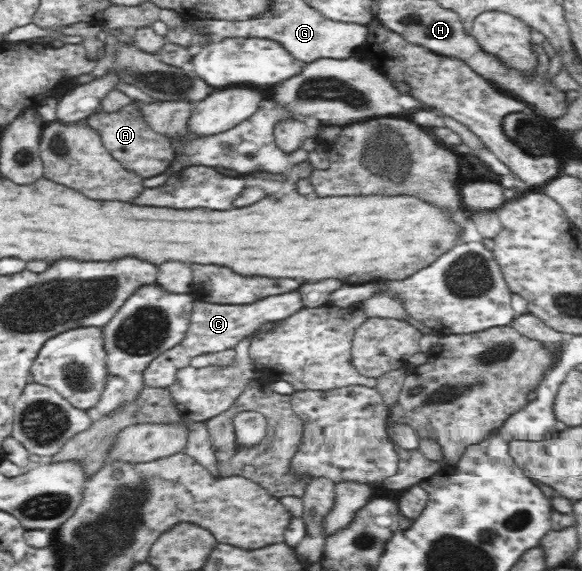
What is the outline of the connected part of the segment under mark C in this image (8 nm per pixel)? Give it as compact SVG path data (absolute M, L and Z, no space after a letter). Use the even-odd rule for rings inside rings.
M288 292L280 296L268 296L252 304L212 304L207 300L196 300L190 313L190 324L180 344L160 353L143 372L146 387L169 388L176 380L175 374L191 364L195 356L236 349L237 344L246 336L254 336L266 323L276 323L292 316L302 308L298 292Z

